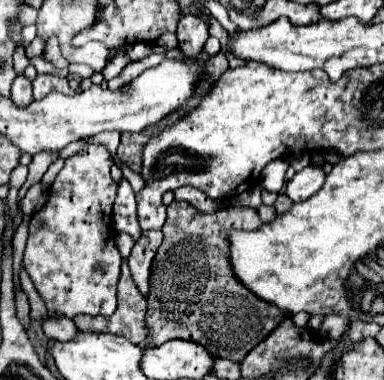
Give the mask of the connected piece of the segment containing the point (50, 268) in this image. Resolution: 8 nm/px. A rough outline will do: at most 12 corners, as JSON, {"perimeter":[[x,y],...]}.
{"perimeter":[[113,156],[65,160],[23,266],[49,316],[111,316]]}

